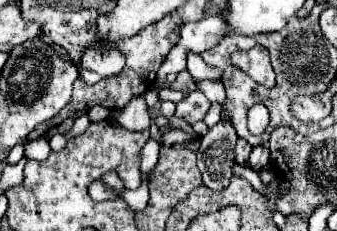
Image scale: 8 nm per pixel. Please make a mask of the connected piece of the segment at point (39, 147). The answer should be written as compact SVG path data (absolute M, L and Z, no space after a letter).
M46 137L32 139L24 147L26 147L26 157L28 159L36 159L36 161L44 161L50 155L50 151L52 151L50 149L50 141Z

